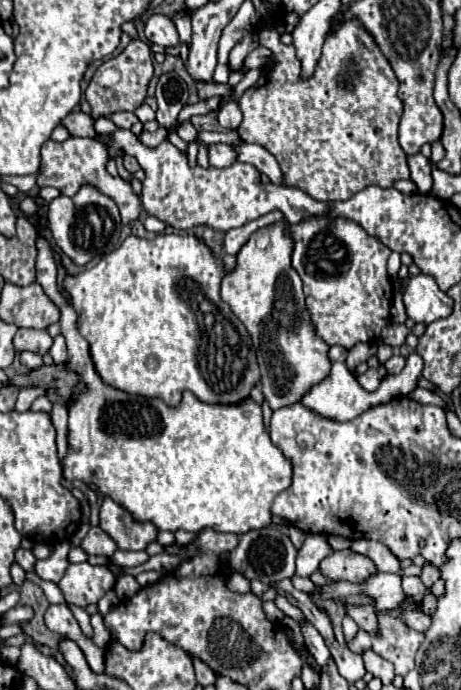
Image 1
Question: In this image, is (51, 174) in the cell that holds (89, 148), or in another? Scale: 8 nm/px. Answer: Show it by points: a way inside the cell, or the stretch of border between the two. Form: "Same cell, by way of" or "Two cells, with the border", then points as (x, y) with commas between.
Same cell, by way of (71, 142), (61, 171)

